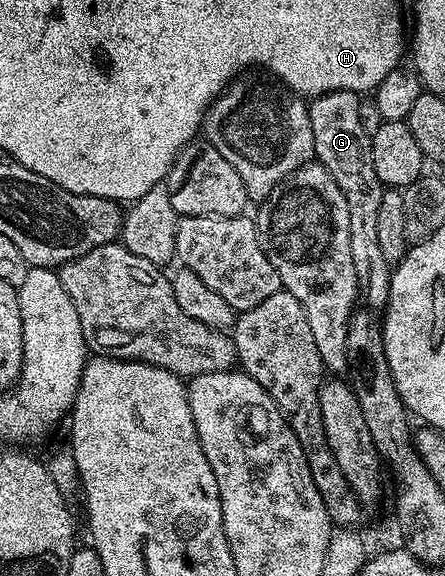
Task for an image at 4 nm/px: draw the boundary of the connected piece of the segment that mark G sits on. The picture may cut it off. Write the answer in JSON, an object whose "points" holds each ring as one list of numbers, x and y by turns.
{"points":[[329,91,327,95,319,95,309,100,310,120,312,121,312,137,314,138,314,159,324,165,332,173,336,185,340,185,340,193,344,193,344,201,348,201,348,237,352,244,352,265,356,268,356,281,360,299,367,308,385,308,390,288,390,272,392,265,380,249,380,236,376,234,382,192,384,190,380,177,376,177,376,169,372,165,371,136,364,133,364,125,360,125,360,105,363,100,356,91]]}

